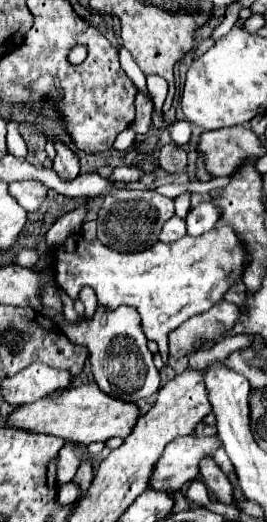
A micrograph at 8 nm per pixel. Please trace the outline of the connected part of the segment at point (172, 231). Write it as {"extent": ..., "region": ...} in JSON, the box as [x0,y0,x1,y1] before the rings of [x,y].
{"extent":[160,215,186,243],"region":[[[174,215],[170,221],[166,221],[166,225],[160,233],[160,241],[162,243],[172,243],[176,239],[182,239],[184,235],[186,235],[186,223],[184,223],[184,219]]]}

